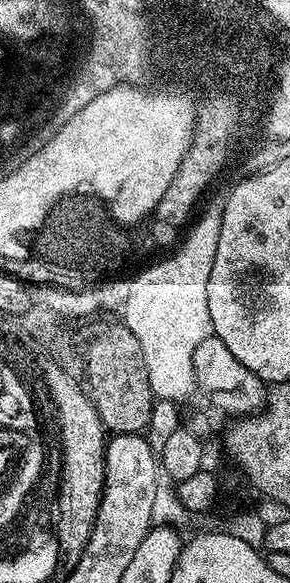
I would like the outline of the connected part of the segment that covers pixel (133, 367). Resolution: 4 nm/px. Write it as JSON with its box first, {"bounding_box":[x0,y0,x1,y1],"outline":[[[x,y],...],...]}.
{"bounding_box":[91,321,155,430],"outline":[[[116,321],[93,345],[91,351],[91,379],[97,403],[105,413],[105,421],[115,429],[146,430],[153,413],[155,396],[150,387],[143,349],[135,333],[127,329],[124,322]]]}

